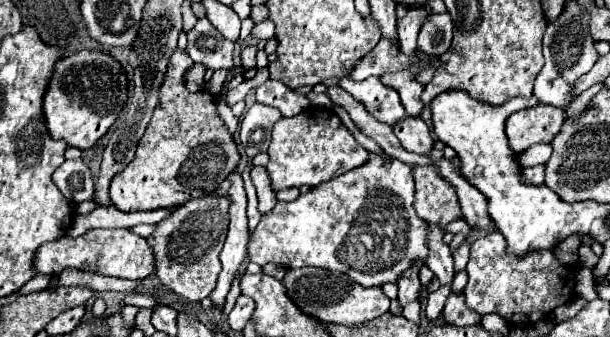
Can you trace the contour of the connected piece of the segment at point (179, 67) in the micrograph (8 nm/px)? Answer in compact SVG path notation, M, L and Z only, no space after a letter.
M183 52L171 54L169 66L159 88L159 104L137 144L133 162L111 180L109 196L123 212L175 208L191 198L211 194L239 166L239 152L233 136L215 110L213 96L203 90L191 94L185 86L185 72L193 60Z

